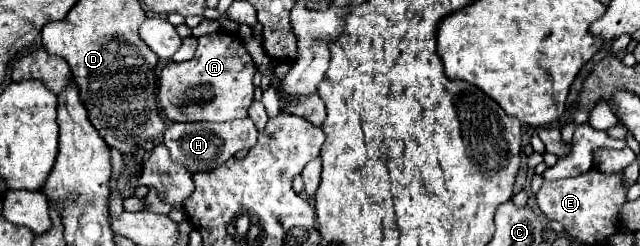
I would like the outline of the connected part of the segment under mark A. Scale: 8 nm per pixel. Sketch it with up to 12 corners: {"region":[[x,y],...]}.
{"region":[[227,30],[159,76],[171,122],[247,116],[257,66]]}

